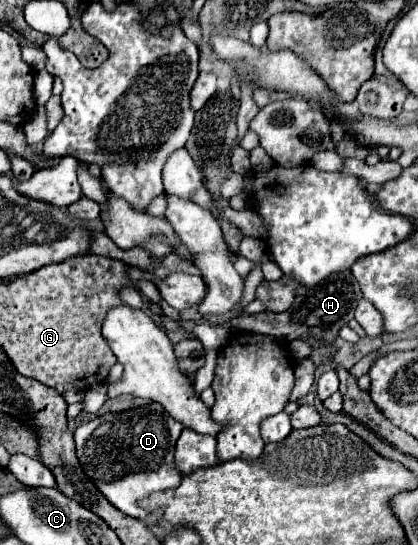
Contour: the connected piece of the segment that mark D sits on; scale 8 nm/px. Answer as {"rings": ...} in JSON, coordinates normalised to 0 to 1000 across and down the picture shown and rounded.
{"rings":[[[335,745],[297,756],[254,756],[177,789],[182,837],[225,884],[225,892],[297,943],[340,954],[354,969],[368,969],[388,947],[383,936],[354,943],[330,932],[325,921],[359,903],[421,895],[431,888],[431,866],[416,851],[416,818],[435,793],[435,778],[388,756],[388,745]]]}

